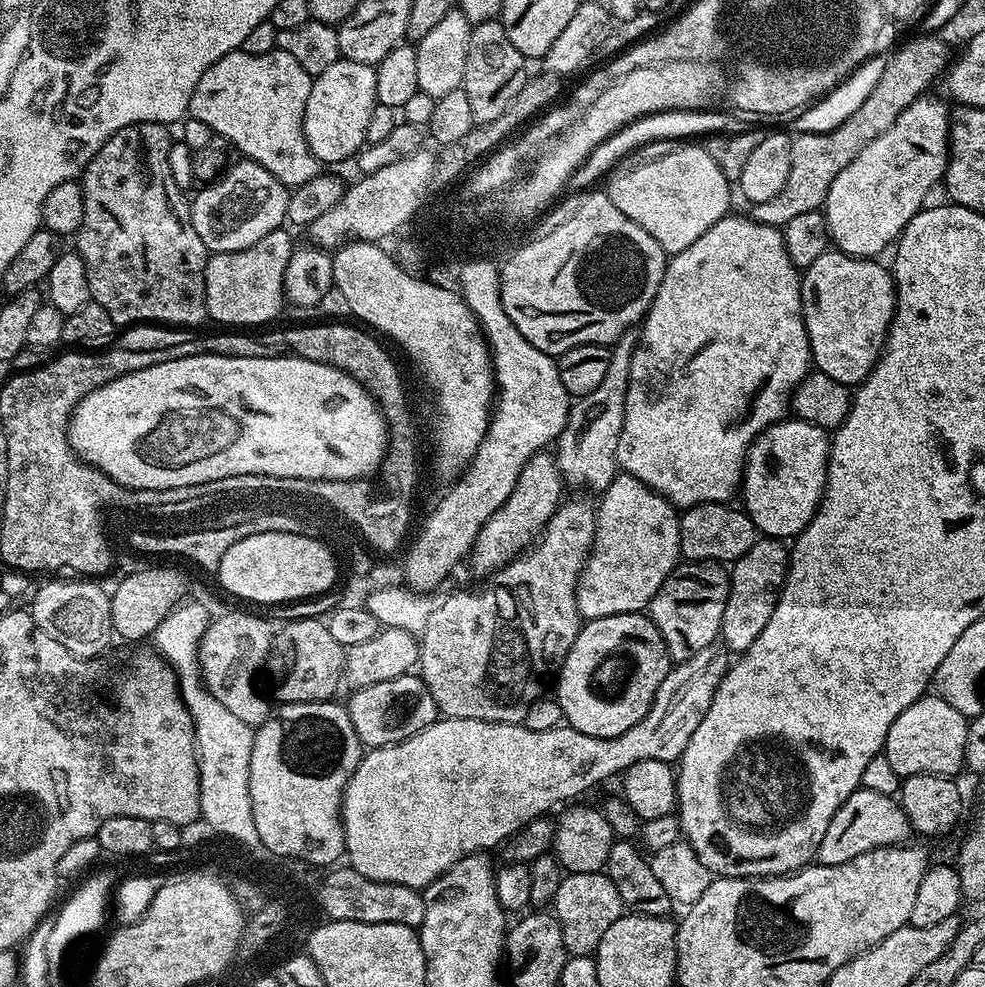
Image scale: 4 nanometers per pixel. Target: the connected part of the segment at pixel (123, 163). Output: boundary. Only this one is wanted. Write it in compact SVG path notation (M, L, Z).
M162 124L126 126L122 130L118 130L118 134L111 136L100 147L96 157L89 162L88 167L82 173L82 187L84 189L83 231L85 233L93 232L96 236L77 235L74 240L76 243L74 248L80 253L82 262L86 266L86 278L90 278L92 303L102 306L102 310L106 310L106 314L110 314L110 318L114 318L114 322L118 326L124 326L124 324L185 324L188 328L196 328L200 323L205 323L208 320L208 307L204 301L204 271L210 253L202 242L202 238L198 238L198 230L194 230L192 225L192 209L185 189L179 188L170 174L170 150L174 143L174 136L172 137L168 132L171 131Z

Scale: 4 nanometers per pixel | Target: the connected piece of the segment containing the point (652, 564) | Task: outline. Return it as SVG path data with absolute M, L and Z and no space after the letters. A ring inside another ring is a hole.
M617 474L599 500L600 504L596 508L595 542L576 585L576 605L581 619L585 621L612 617L618 613L645 611L662 582L681 559L679 513L665 496L638 482L638 478Z

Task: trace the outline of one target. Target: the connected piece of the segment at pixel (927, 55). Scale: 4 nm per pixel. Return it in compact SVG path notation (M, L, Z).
M936 34L919 35L906 41L900 49L897 47L887 57L886 68L877 86L870 91L870 96L862 106L840 126L826 133L810 132L792 136L790 178L786 178L786 186L778 190L769 204L751 205L751 219L758 224L780 228L797 214L819 212L823 209L826 194L830 194L834 178L838 178L838 174L842 174L842 170L846 170L846 166L850 166L850 162L858 158L858 153L865 146L870 146L870 142L874 142L878 134L882 134L882 130L890 130L890 126L894 126L894 118L898 118L898 114L902 114L902 110L906 110L910 102L925 95L931 89L928 87L935 80L937 83L938 77L947 69L950 63L947 42L939 40L939 35Z

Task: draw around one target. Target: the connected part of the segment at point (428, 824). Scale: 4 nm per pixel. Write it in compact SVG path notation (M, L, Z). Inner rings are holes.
M713 646L706 650L698 650L688 660L681 660L675 666L669 667L666 678L662 686L658 686L654 702L650 710L642 717L637 724L630 726L622 735L614 738L598 738L590 734L582 734L577 728L571 726L561 726L550 730L530 730L525 728L523 723L519 724L495 724L494 722L482 722L481 720L453 720L451 718L437 719L435 724L426 726L418 734L406 738L397 744L391 744L385 748L373 748L365 751L360 758L360 764L354 770L354 774L348 779L348 784L344 787L344 807L342 815L344 817L344 847L346 849L347 863L358 874L370 878L374 882L386 882L387 884L401 884L410 886L417 890L427 888L430 882L434 882L450 866L454 866L463 856L473 856L475 852L487 853L488 848L499 849L509 838L513 837L521 828L526 827L530 821L537 817L548 814L552 807L559 800L572 802L575 796L580 796L583 792L591 790L595 784L600 784L603 780L608 780L611 776L619 777L634 762L646 762L647 760L657 760L672 764L679 761L680 755L686 750L694 730L698 730L698 722L706 718L706 710L710 710L710 702L714 698L716 688L722 682L722 678L727 674L730 667L730 656L723 647Z

